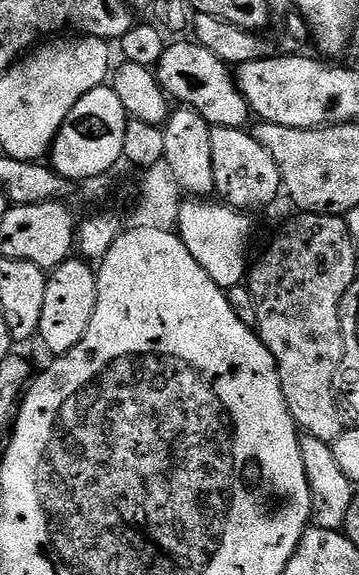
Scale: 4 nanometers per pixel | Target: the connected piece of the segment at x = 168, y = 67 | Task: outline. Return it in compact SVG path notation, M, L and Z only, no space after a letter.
M175 40L167 47L167 51L161 56L157 67L157 77L159 84L164 92L172 99L176 98L176 103L184 106L190 106L192 110L196 110L201 116L205 116L205 120L213 127L233 128L234 130L242 130L252 121L253 115L251 108L247 103L245 96L239 91L239 85L235 82L235 76L232 67L222 62L213 52L209 52L209 48L199 45L194 40L188 42L179 42L183 40Z

